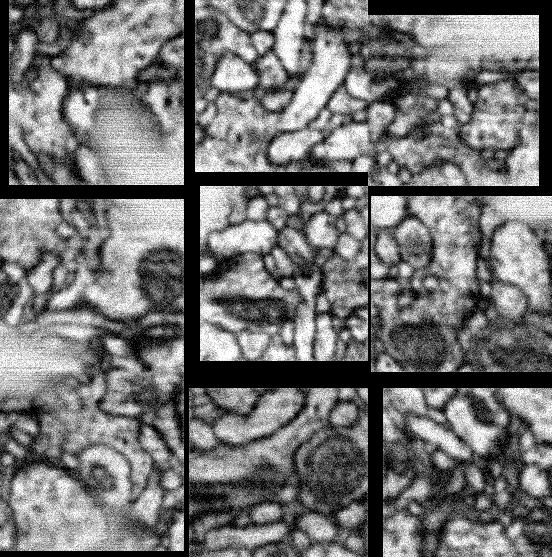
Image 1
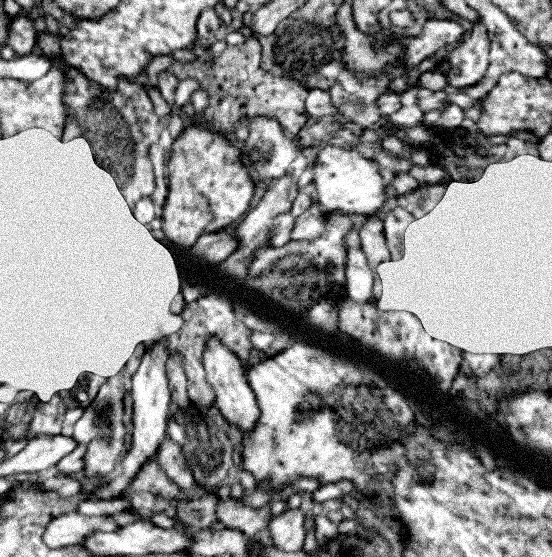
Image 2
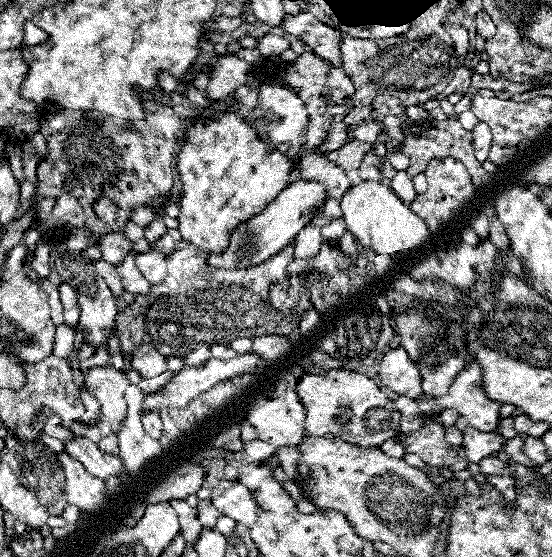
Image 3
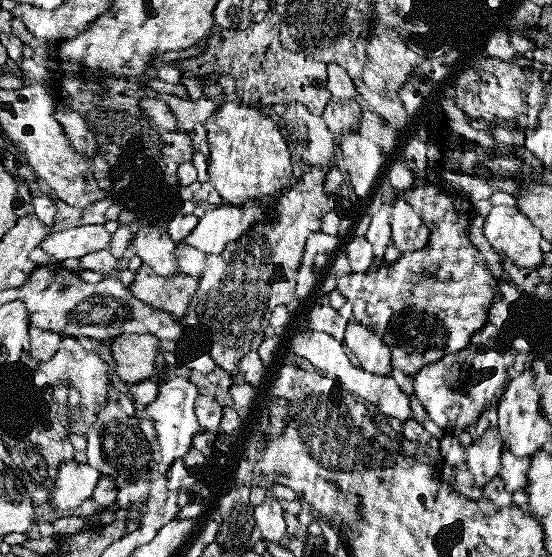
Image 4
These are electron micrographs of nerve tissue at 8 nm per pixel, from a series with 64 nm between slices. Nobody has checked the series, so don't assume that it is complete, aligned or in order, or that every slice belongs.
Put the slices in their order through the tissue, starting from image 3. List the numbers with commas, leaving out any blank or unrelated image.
3, 1, 2, 4

